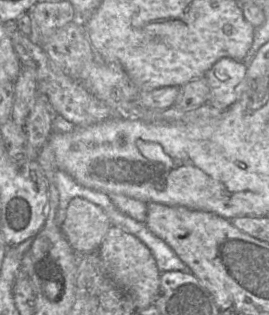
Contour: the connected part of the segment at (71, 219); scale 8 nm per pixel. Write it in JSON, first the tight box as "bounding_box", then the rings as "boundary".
{"bounding_box":[60,197,111,253],"boundary":[[[75,197],[68,204],[60,228],[74,252],[88,253],[99,249],[111,226],[101,207]]]}

